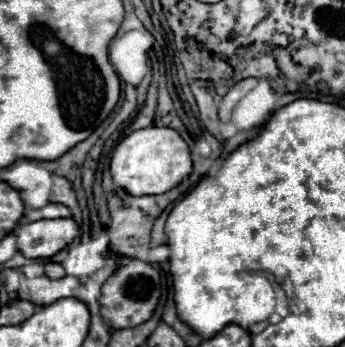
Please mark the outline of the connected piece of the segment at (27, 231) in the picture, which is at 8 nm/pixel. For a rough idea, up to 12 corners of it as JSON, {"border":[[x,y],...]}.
{"border":[[72,218],[20,226],[18,250],[50,258],[78,234]]}

